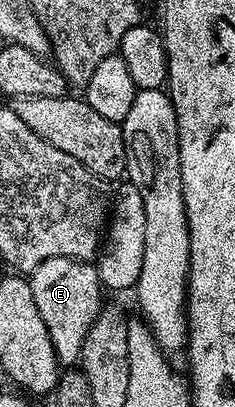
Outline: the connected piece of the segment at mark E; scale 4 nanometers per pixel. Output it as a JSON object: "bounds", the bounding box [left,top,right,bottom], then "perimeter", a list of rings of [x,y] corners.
{"bounds":[29,257,105,365],"perimeter":[[[71,257],[49,258],[29,273],[29,279],[33,299],[37,302],[37,310],[41,310],[41,319],[45,322],[45,330],[49,330],[49,338],[53,338],[53,350],[60,365],[78,365],[85,338],[105,306],[105,287],[99,280],[96,265]]]}

